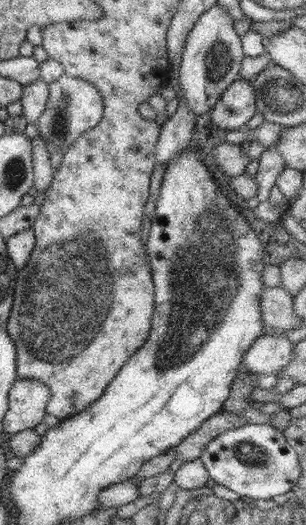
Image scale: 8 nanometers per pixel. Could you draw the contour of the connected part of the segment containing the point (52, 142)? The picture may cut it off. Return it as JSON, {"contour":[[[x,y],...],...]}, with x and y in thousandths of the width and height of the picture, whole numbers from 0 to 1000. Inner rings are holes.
{"contour":[[[206,139],[163,160],[150,208],[124,225],[131,261],[147,265],[163,293],[183,286],[206,291],[281,248],[301,246],[340,219],[340,190],[314,164],[294,156]]]}

